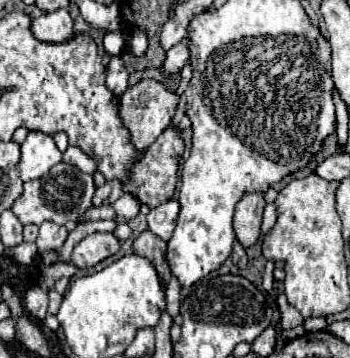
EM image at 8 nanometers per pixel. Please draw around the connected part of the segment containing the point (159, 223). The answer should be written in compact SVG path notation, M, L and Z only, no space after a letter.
M171 199L155 209L149 211L147 215L147 223L149 223L149 231L155 233L157 237L161 237L163 241L169 241L175 229L175 221L179 215L179 201Z

